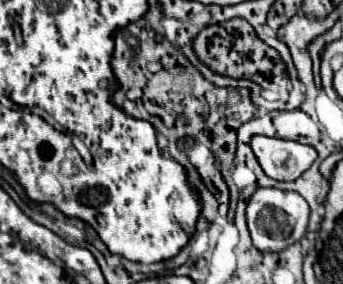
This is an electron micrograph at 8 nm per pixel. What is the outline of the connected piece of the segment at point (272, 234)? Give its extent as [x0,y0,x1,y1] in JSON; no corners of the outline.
[246,188,310,252]

